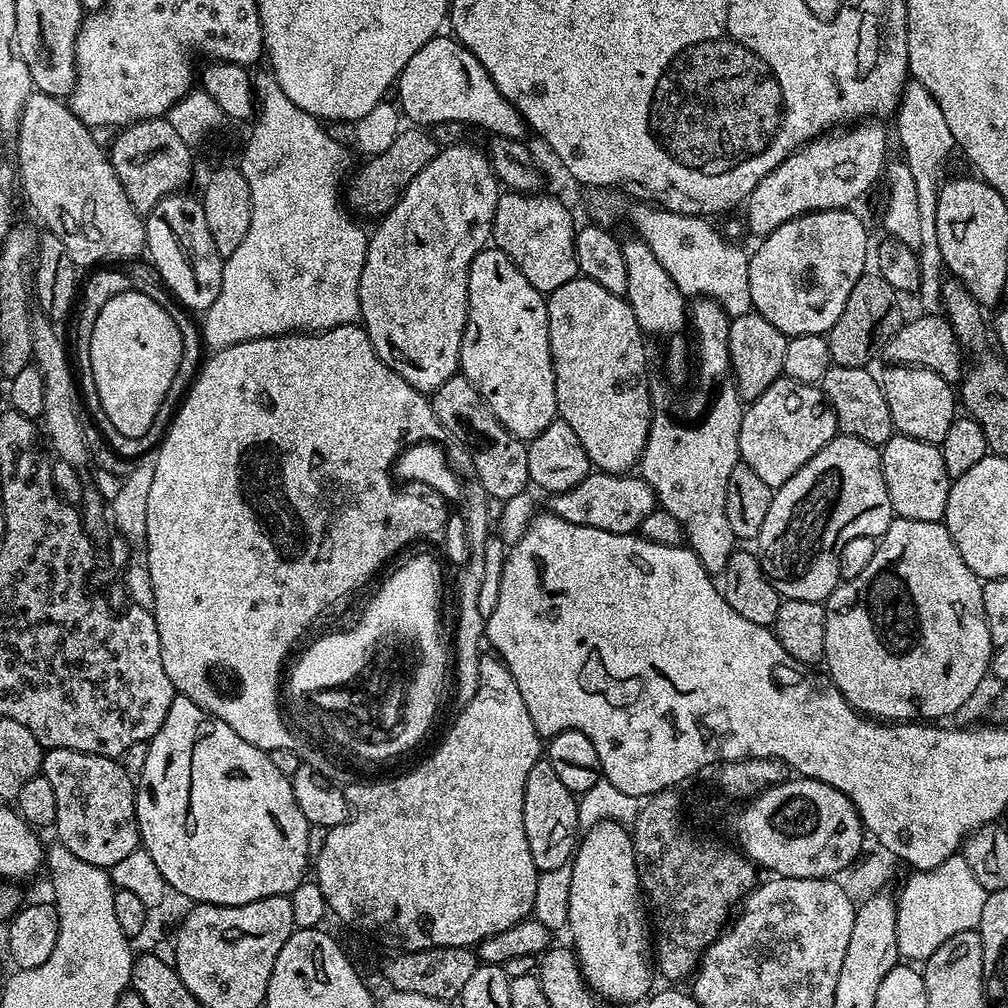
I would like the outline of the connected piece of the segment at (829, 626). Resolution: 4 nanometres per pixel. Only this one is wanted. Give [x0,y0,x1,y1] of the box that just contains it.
[823,519,993,722]

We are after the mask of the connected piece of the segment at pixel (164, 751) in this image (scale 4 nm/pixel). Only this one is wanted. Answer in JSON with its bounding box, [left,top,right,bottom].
[136,695,310,906]

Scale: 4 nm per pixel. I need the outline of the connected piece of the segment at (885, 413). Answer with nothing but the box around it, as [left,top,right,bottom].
[818,364,894,446]

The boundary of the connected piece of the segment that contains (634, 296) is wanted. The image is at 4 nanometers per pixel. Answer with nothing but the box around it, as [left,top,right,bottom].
[621,239,686,337]

